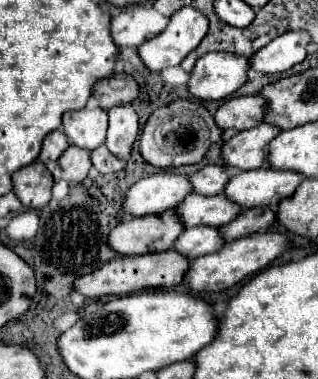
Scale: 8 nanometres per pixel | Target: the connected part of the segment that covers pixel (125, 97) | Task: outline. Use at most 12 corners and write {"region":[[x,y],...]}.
{"region":[[114,74],[94,86],[102,110],[132,104],[138,84]]}

